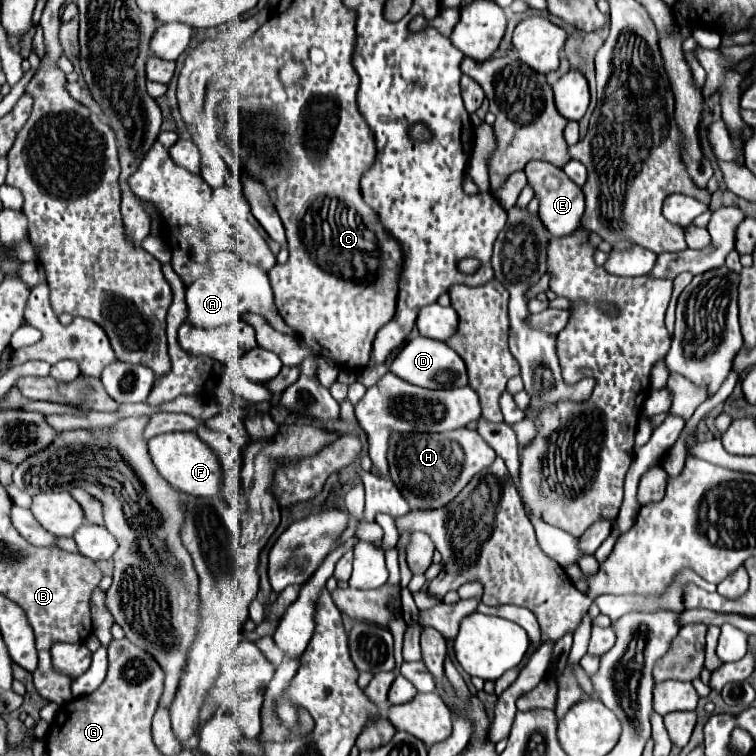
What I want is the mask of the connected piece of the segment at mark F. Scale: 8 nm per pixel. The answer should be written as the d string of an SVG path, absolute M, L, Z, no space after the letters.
M195 431L163 433L163 435L149 439L147 445L149 445L149 455L151 455L153 465L157 467L157 471L165 477L165 481L171 487L179 489L181 493L191 493L191 495L199 495L199 497L209 497L209 495L221 493L221 489L223 489L221 461L213 453L213 449L209 449L209 445L205 445L205 441L201 441L201 437L197 437Z

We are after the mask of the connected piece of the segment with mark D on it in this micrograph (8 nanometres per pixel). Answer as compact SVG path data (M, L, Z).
M421 335L405 343L405 347L399 351L395 361L391 363L391 371L397 377L401 377L403 381L409 381L413 385L427 387L427 389L449 389L449 387L467 385L467 367L463 363L463 359L443 341L427 339Z

